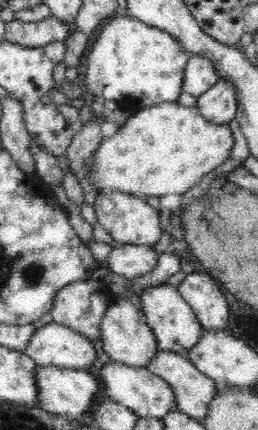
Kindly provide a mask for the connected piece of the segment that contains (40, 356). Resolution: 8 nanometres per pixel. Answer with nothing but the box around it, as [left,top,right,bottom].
[24,321,95,370]

